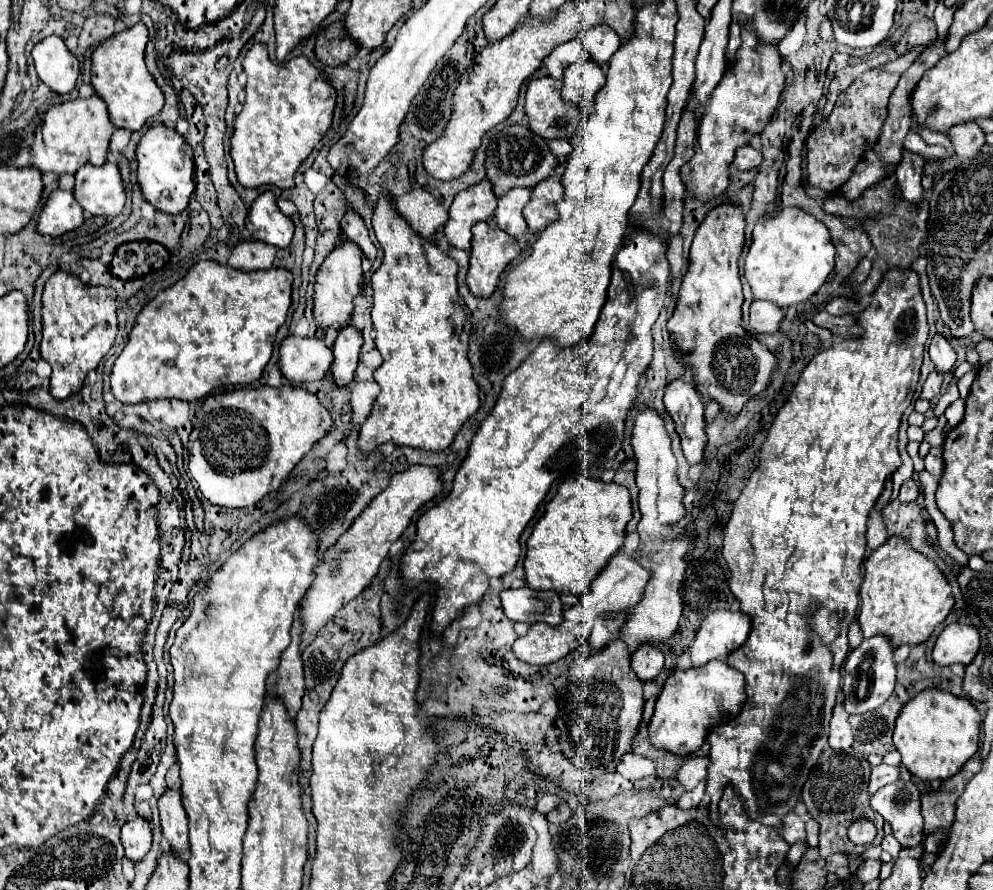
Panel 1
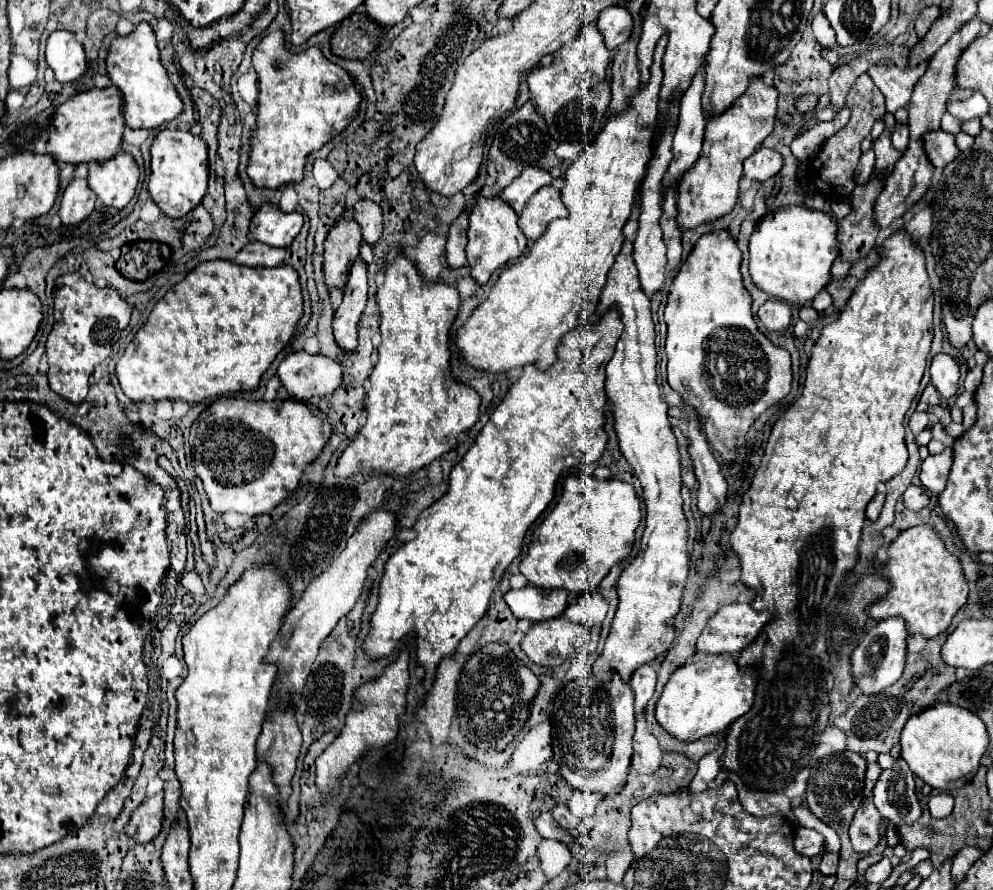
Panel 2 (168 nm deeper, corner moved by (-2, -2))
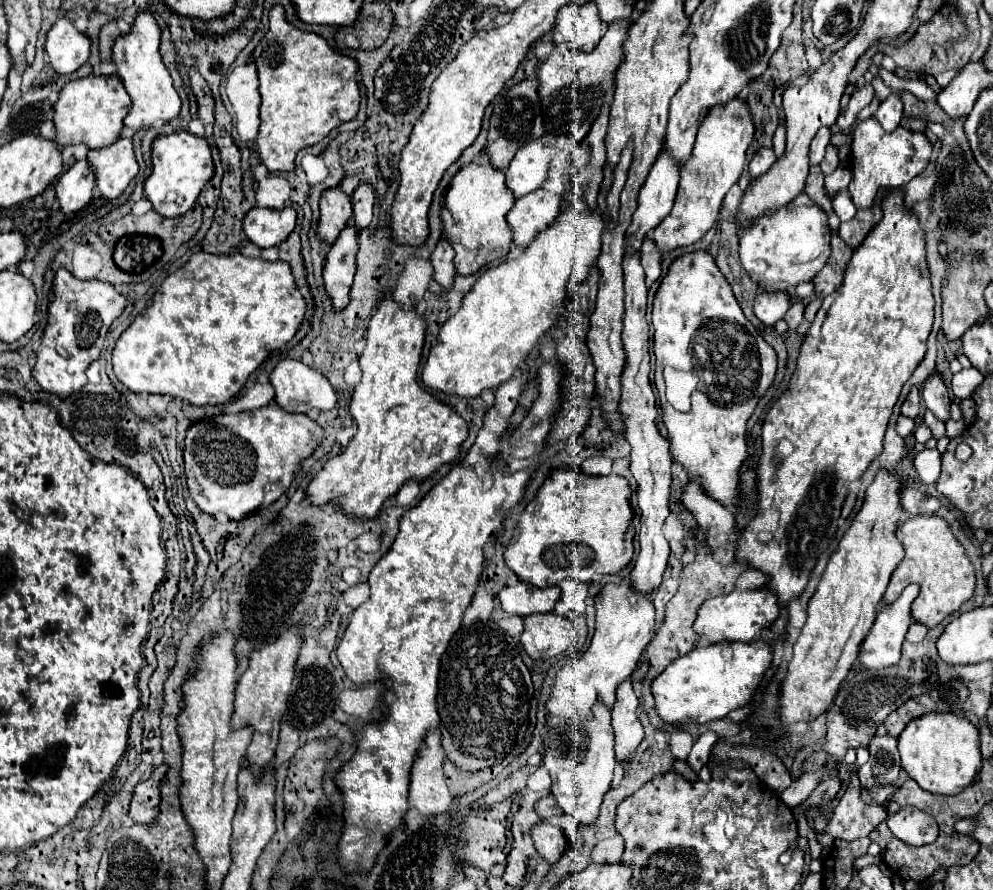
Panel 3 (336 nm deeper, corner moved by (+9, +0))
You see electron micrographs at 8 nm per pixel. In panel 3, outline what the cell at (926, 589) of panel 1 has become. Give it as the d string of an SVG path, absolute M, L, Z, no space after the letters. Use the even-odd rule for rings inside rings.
M914 516L908 518L896 532L900 544L906 550L904 560L892 572L892 580L884 594L884 604L892 604L910 582L920 586L920 594L912 604L912 620L926 628L938 626L948 614L956 612L972 594L976 586L974 566L964 554L960 542L952 536L946 522L940 516Z

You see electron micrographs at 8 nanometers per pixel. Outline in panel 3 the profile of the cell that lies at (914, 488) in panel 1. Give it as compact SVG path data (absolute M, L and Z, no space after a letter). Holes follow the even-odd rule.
M902 488L900 492L900 504L902 504L902 510L906 512L906 516L930 516L934 514L942 504L938 498L934 496L928 496L916 488Z

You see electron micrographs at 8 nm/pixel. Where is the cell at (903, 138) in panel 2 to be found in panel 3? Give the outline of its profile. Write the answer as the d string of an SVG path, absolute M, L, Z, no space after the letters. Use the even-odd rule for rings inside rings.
M888 96L880 104L880 108L876 112L876 118L880 120L880 124L886 132L896 130L900 126L900 120L902 120L902 102L900 102L900 98L898 96Z

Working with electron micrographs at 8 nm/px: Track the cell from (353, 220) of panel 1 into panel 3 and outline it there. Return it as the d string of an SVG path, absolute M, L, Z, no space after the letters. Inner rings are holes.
M360 184L354 194L352 194L352 210L354 210L354 220L360 230L370 226L372 220L372 208L374 208L374 192L370 184Z

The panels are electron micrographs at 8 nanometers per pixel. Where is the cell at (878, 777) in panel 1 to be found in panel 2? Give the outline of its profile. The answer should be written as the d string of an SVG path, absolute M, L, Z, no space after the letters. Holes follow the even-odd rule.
M877 762L867 764L863 802L861 802L859 810L855 812L851 828L849 828L849 838L851 838L853 850L857 850L857 852L869 852L869 850L873 850L879 844L879 840L881 840L881 824L887 822L879 814L877 808L871 808L873 806L871 790L873 790L873 786L877 782L877 774L881 774L879 764Z

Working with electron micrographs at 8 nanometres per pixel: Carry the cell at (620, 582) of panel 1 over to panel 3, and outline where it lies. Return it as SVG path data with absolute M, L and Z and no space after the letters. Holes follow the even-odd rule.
M534 614L524 618L520 642L532 660L552 658L564 652L576 640L576 628L570 618L550 614Z

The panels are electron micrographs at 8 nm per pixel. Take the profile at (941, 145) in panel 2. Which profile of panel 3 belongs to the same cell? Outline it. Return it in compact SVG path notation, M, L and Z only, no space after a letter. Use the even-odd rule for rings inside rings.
M872 116L864 120L854 130L854 142L852 142L852 160L850 166L854 170L854 178L848 186L852 200L858 208L868 208L880 188L900 188L902 184L910 182L918 174L924 172L924 168L930 162L932 156L932 144L922 132L912 132L904 126L896 128L894 132L884 132L878 120Z

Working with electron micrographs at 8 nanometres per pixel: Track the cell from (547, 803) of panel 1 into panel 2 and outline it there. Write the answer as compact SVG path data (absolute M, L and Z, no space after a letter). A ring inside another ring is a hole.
M541 812L541 814L539 814L539 818L537 818L537 822L535 822L535 828L537 828L537 832L539 832L543 838L553 838L553 840L559 840L559 842L563 842L563 844L571 844L571 842L573 842L573 836L571 836L567 830L563 830L563 828L553 820L553 816L551 816L549 812Z

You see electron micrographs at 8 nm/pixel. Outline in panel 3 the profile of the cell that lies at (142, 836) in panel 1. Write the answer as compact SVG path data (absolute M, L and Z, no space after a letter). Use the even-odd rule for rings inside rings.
M160 764L152 770L148 780L142 780L130 802L130 818L134 824L152 824L158 816L158 804L160 804L160 782L166 774L166 764Z

